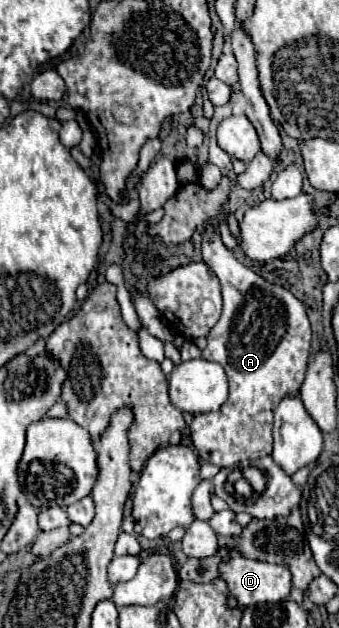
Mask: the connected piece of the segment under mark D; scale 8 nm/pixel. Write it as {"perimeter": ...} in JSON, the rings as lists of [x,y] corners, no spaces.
{"perimeter":[[[220,547],[218,555],[222,557],[222,563],[218,567],[220,579],[228,585],[230,595],[236,597],[240,607],[248,607],[248,605],[256,605],[256,603],[280,603],[280,601],[288,599],[290,589],[292,589],[292,575],[284,565],[248,559],[240,551],[234,551],[228,547]]]}

